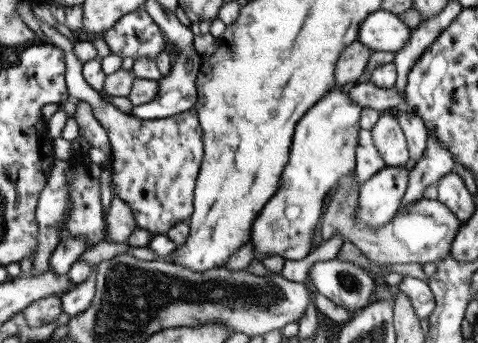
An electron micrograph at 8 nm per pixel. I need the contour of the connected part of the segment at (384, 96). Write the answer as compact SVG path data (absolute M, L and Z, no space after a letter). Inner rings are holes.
M369 81L363 84L356 83L347 93L351 102L357 103L361 108L372 108L373 110L385 110L402 107L405 103L404 94L399 94L395 88L377 88Z

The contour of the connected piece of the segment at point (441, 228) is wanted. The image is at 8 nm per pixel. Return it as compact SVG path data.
M354 170L340 176L336 186L329 189L327 204L320 220L319 235L323 241L341 235L342 242L350 242L370 262L376 264L407 264L407 262L436 262L448 255L451 241L456 237L457 228L461 226L456 217L444 204L437 199L419 199L407 206L402 206L394 220L387 222L379 230L365 228L357 222L356 209L358 208L358 188L352 187L356 180Z

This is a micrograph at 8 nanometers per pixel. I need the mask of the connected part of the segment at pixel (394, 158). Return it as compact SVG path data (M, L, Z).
M393 114L381 115L369 131L385 167L401 167L407 162L406 140Z

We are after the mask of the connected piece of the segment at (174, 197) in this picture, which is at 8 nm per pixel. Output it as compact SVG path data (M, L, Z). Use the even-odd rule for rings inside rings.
M38 22L38 33L44 41L59 48L64 54L64 84L68 98L87 102L92 110L95 120L105 129L110 146L111 181L114 196L127 203L135 219L136 228L148 231L152 236L157 234L165 235L165 232L178 222L188 220L193 212L192 190L196 174L200 168L203 158L202 128L199 126L196 110L191 107L189 110L174 114L162 119L141 119L135 118L127 113L120 112L115 106L103 99L102 93L91 89L84 82L82 77L82 64L73 54L75 41L61 36L57 30L47 24Z

